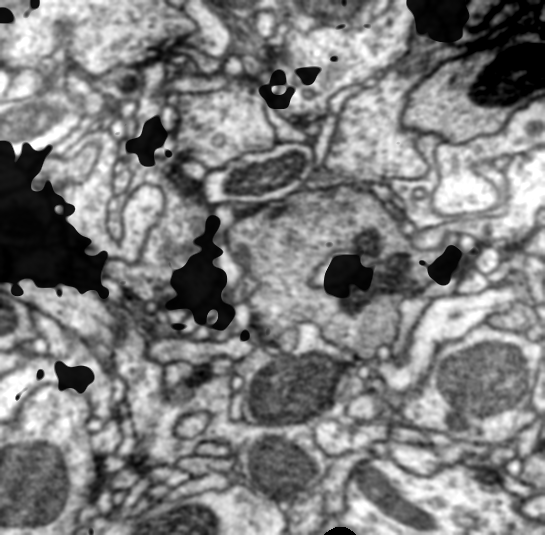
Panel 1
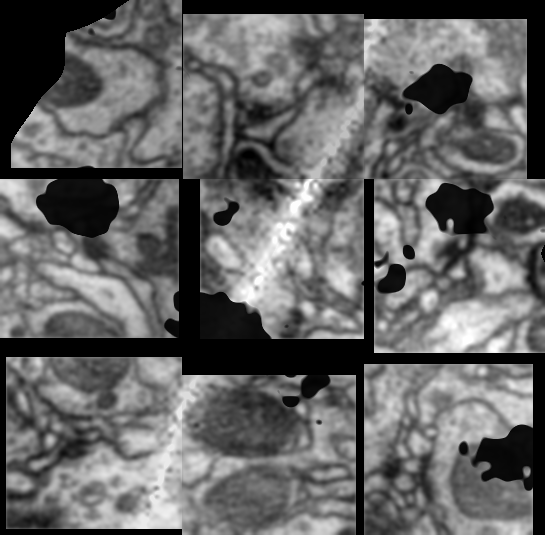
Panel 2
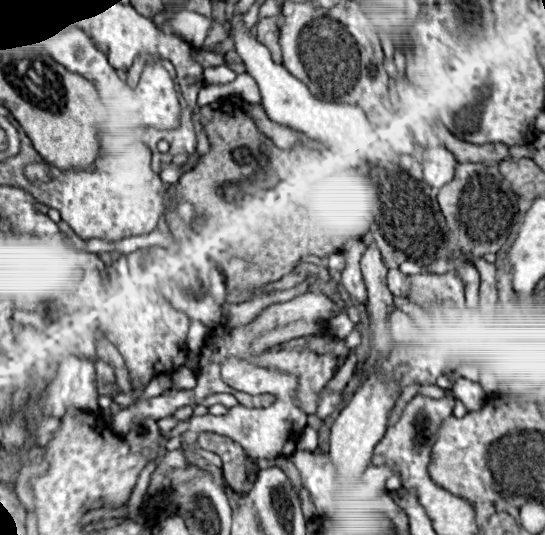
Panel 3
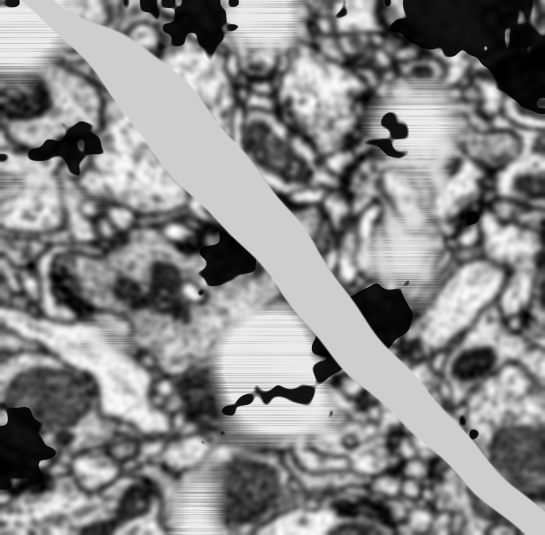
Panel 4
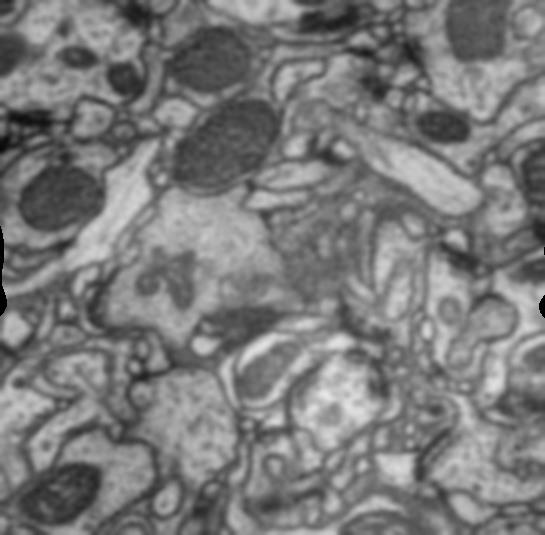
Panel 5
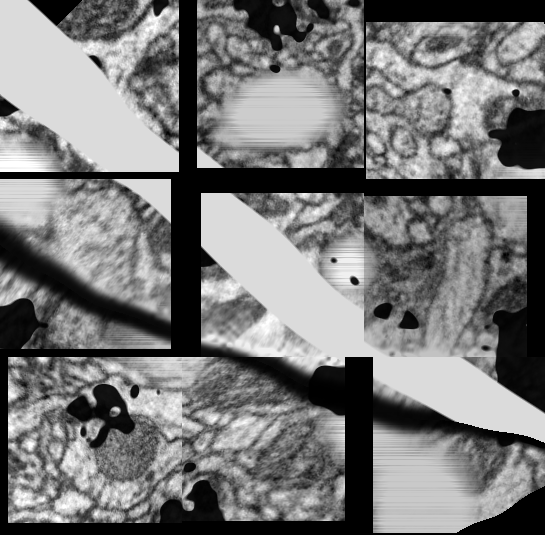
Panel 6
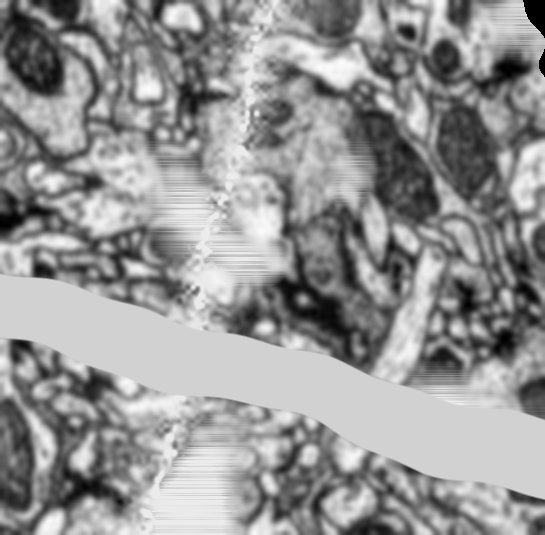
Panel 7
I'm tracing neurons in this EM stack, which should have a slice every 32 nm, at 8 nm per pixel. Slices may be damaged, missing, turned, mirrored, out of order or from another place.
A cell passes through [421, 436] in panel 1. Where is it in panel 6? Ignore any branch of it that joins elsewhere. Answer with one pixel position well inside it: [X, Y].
[184, 453]

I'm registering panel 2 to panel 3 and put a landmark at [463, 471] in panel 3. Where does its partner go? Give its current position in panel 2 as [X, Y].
[481, 426]

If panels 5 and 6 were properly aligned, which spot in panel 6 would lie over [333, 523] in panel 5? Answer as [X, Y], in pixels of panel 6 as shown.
[205, 14]

